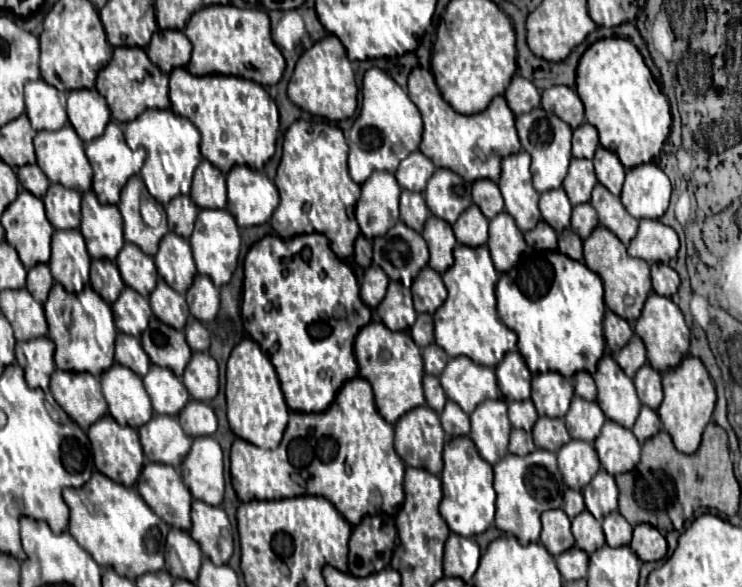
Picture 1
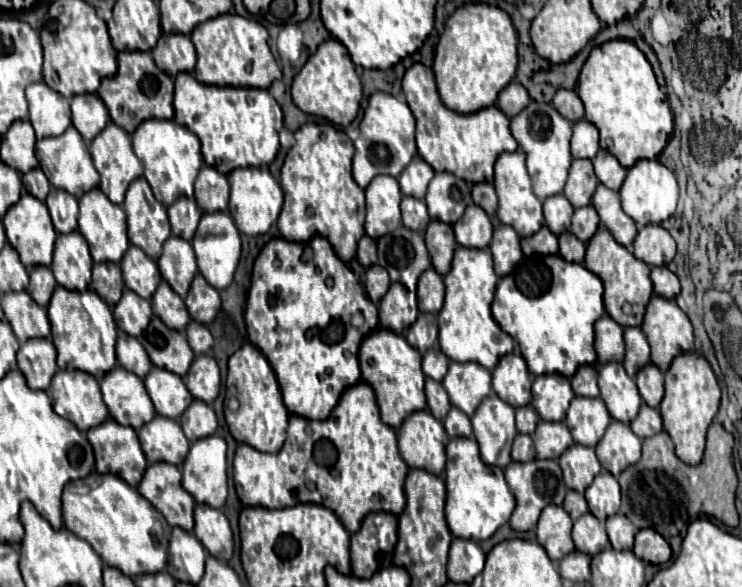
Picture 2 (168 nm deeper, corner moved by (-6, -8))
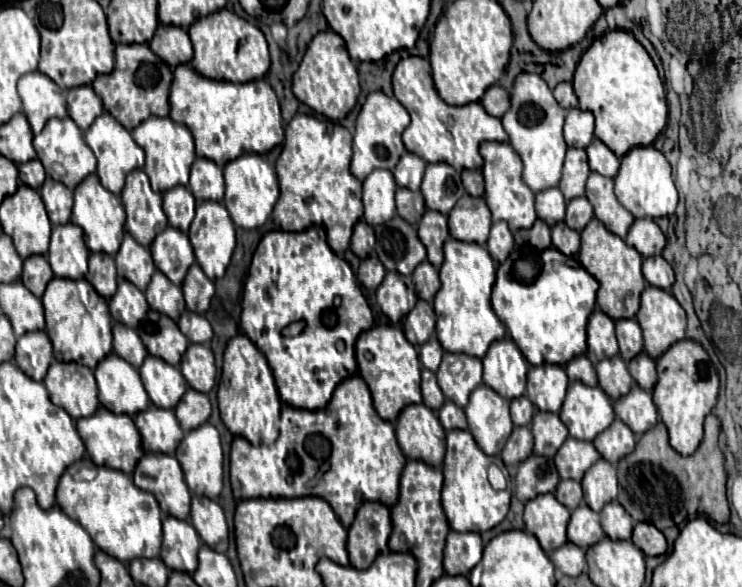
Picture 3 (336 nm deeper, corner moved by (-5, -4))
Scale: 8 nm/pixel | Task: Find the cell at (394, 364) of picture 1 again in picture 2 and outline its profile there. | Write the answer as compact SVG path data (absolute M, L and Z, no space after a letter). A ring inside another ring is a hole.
M389 330L371 332L361 342L359 364L361 364L361 378L375 390L381 420L391 428L397 430L407 416L427 408L423 390L425 374L421 370L421 354L403 336Z

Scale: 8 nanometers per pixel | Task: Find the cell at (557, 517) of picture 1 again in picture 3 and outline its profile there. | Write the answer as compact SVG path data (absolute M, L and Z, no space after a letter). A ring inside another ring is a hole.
M540 494L526 502L524 524L530 534L534 534L546 554L568 542L566 526L570 520L570 510L556 500L554 494Z

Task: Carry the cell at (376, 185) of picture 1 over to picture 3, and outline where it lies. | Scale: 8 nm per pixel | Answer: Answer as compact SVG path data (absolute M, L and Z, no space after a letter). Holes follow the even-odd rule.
M374 170L364 180L364 220L368 224L382 224L384 220L390 220L396 214L394 204L394 192L396 182L390 170Z

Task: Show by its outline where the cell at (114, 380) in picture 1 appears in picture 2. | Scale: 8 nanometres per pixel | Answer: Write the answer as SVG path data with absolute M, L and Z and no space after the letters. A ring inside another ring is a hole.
M117 366L113 368L113 372L107 372L101 380L101 392L103 392L103 400L109 408L109 414L125 426L131 426L135 430L139 430L143 424L147 424L149 420L153 420L155 412L153 412L153 404L149 404L149 394L145 392L145 384L139 376L135 376L133 372L127 372L125 368Z

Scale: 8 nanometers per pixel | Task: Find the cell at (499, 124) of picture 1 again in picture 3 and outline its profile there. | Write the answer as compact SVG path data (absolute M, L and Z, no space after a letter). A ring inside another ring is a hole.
M418 56L402 58L394 68L392 88L394 88L394 96L408 110L412 118L410 126L402 134L402 142L408 152L420 156L426 162L446 162L446 164L452 164L456 170L466 170L466 168L478 170L484 164L478 152L480 142L508 140L508 134L504 132L502 122L494 116L488 116L480 102L450 106L444 100L440 100L432 82L430 62L426 58L418 58Z

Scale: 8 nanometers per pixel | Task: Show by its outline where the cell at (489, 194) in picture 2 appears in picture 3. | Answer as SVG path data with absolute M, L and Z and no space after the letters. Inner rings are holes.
M462 170L462 184L470 196L484 196L484 178L480 170Z

